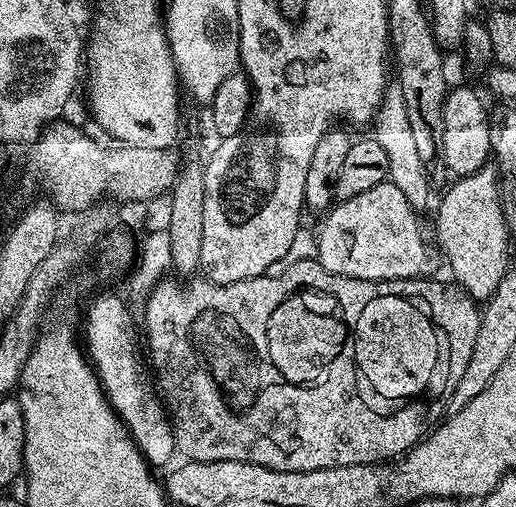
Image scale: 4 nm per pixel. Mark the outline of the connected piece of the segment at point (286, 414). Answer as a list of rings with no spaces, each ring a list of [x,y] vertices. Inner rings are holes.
[[[312,260],[307,261],[297,261],[291,266],[287,266],[283,270],[283,274],[277,278],[271,278],[267,275],[256,276],[250,280],[244,280],[243,282],[231,282],[230,284],[213,284],[211,281],[204,278],[193,278],[190,279],[189,285],[184,288],[180,284],[180,279],[174,278],[175,280],[170,280],[170,278],[164,278],[158,281],[154,286],[153,291],[147,296],[144,301],[145,304],[145,328],[143,324],[143,332],[149,335],[149,344],[147,340],[147,360],[151,365],[152,375],[155,377],[156,387],[159,389],[160,395],[163,397],[163,403],[167,409],[167,415],[169,417],[170,424],[173,425],[173,443],[175,445],[176,451],[181,452],[186,461],[198,460],[199,462],[223,462],[224,460],[242,460],[243,462],[251,462],[252,464],[258,464],[264,468],[270,468],[271,470],[279,470],[280,472],[310,472],[311,470],[327,470],[328,468],[338,468],[339,466],[355,466],[356,464],[379,464],[382,462],[392,461],[394,458],[400,458],[409,451],[410,448],[414,448],[416,444],[419,443],[421,439],[426,435],[427,430],[432,429],[434,425],[438,423],[446,415],[445,407],[447,402],[451,398],[451,394],[455,390],[455,386],[459,386],[459,378],[463,378],[463,370],[467,370],[467,362],[471,362],[471,350],[475,350],[475,338],[479,334],[479,326],[481,325],[481,313],[482,309],[479,307],[478,301],[474,300],[472,296],[468,296],[466,292],[461,289],[456,283],[449,282],[449,285],[440,284],[437,278],[418,278],[415,280],[360,280],[359,278],[351,278],[350,276],[340,276],[334,272],[328,272],[321,263],[314,263]],[[321,280],[321,288],[329,290],[329,292],[337,292],[337,297],[341,300],[347,300],[347,318],[349,318],[349,326],[351,326],[351,332],[355,334],[355,340],[351,336],[345,352],[341,354],[339,358],[339,368],[335,372],[335,378],[331,382],[331,386],[323,388],[323,394],[311,394],[307,390],[303,390],[303,386],[299,382],[287,382],[287,380],[281,380],[281,372],[275,368],[273,360],[271,360],[271,342],[269,342],[269,312],[275,308],[277,304],[277,298],[285,296],[285,292],[289,288],[293,288],[295,284],[293,282],[319,282]]]

